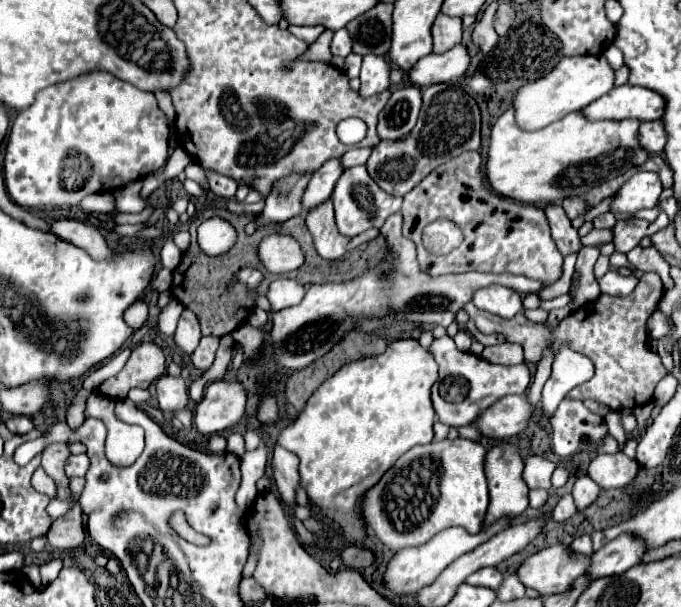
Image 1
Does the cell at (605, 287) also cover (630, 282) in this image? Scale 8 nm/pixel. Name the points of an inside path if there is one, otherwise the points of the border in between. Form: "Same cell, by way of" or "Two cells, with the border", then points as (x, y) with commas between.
Same cell, by way of (618, 284)

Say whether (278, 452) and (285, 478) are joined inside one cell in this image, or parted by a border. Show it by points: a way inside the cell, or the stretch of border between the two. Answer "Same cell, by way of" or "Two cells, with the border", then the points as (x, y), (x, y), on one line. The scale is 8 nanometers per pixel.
Same cell, by way of (284, 465)

